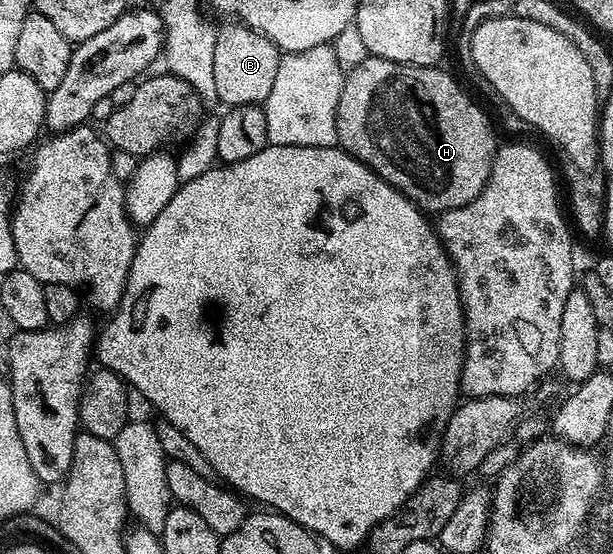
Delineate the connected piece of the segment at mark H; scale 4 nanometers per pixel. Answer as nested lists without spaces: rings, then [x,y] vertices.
[[[368,56],[364,60],[364,64],[360,64],[343,77],[340,104],[336,108],[338,146],[349,152],[356,160],[364,162],[368,169],[379,174],[388,184],[392,184],[392,188],[396,188],[404,196],[412,199],[418,205],[419,210],[423,212],[431,212],[430,210],[441,212],[452,208],[460,208],[474,200],[486,186],[488,176],[492,172],[494,152],[500,145],[499,139],[494,139],[494,130],[490,127],[489,116],[462,91],[461,84],[448,71],[442,69],[438,66],[409,66],[392,60]]]

